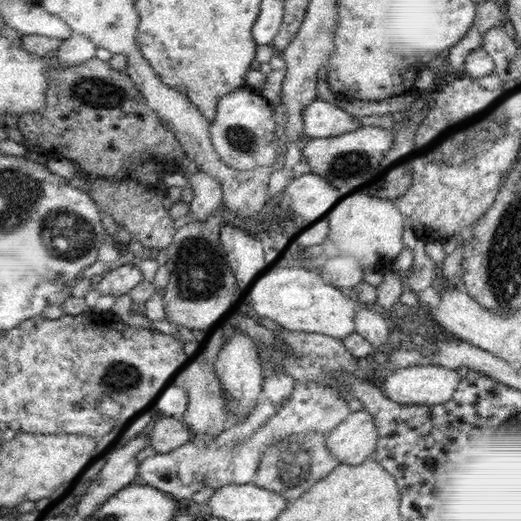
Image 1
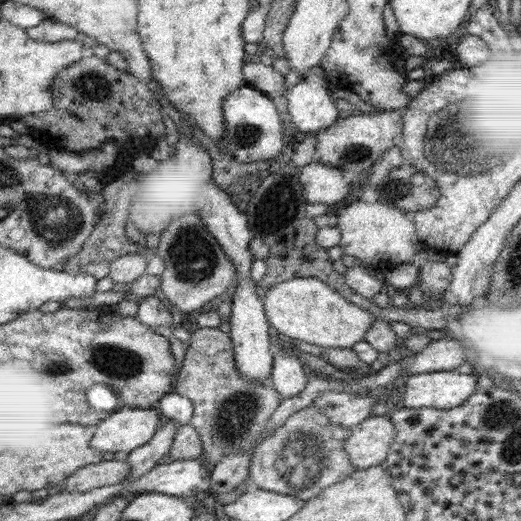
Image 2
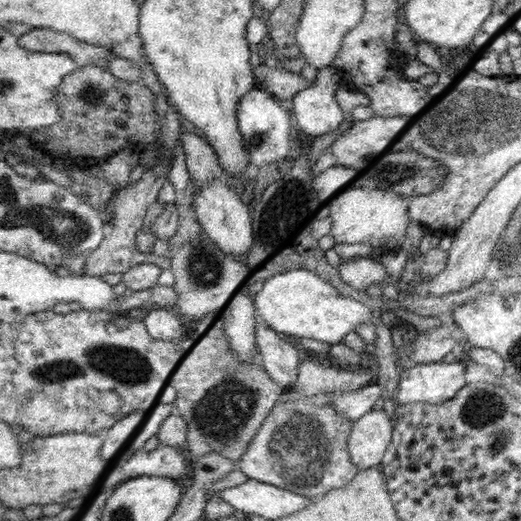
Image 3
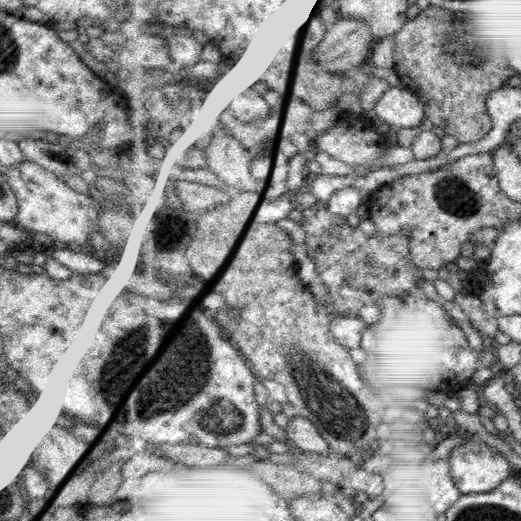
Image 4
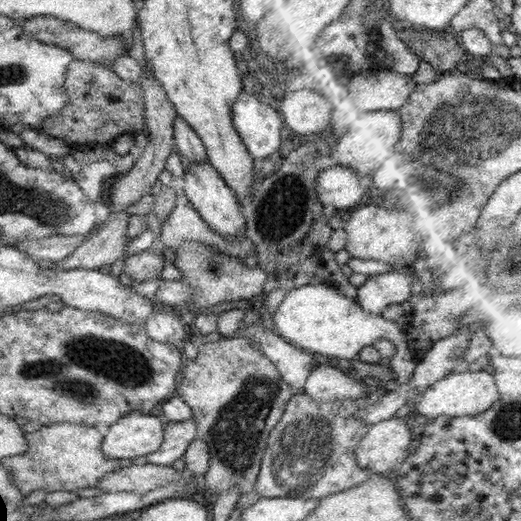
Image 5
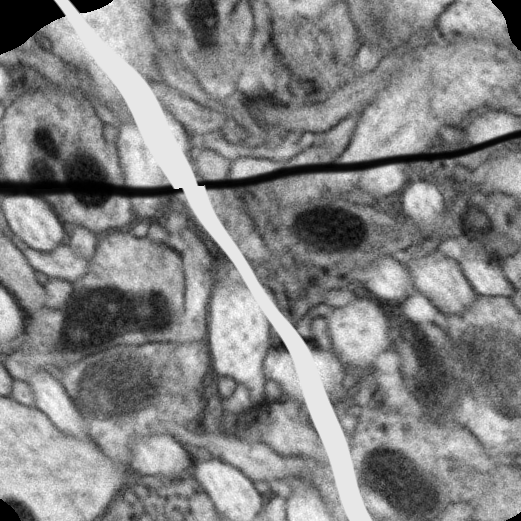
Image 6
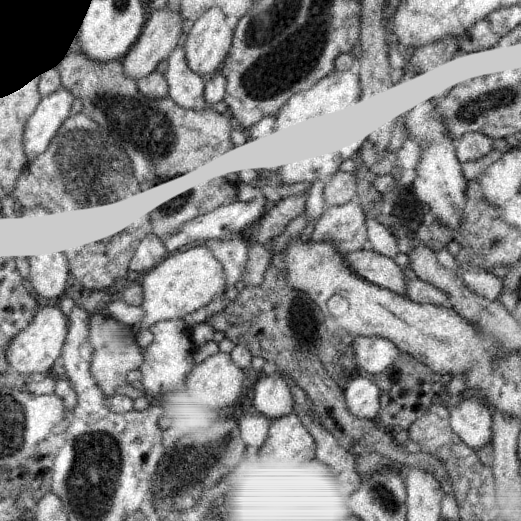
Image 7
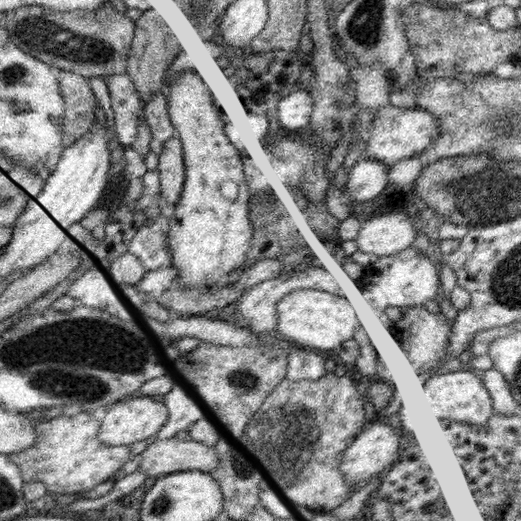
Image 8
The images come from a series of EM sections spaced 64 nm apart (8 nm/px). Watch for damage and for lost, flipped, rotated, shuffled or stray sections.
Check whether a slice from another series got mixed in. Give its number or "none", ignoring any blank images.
4

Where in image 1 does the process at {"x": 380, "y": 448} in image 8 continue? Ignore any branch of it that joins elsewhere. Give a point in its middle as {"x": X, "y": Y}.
{"x": 354, "y": 440}

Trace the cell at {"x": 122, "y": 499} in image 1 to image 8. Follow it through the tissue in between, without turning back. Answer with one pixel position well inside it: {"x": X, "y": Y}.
{"x": 182, "y": 501}

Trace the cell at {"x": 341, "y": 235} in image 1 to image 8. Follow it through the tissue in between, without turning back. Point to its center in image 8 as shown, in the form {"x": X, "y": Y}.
{"x": 385, "y": 235}

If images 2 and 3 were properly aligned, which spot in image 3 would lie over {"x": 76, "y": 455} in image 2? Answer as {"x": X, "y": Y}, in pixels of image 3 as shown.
{"x": 83, "y": 468}

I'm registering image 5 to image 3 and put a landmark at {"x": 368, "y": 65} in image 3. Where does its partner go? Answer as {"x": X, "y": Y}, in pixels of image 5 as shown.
{"x": 350, "y": 55}

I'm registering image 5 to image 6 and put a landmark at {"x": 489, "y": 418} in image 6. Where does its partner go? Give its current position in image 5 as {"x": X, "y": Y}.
{"x": 512, "y": 153}

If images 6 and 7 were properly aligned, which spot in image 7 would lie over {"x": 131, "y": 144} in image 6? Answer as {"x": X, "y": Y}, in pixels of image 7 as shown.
{"x": 343, "y": 83}

